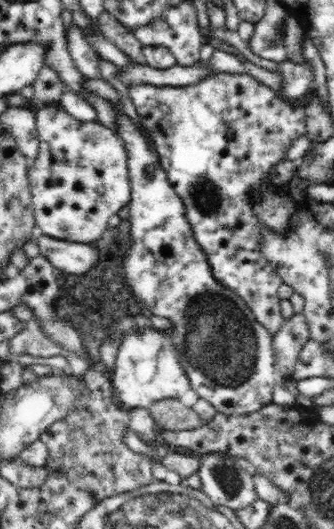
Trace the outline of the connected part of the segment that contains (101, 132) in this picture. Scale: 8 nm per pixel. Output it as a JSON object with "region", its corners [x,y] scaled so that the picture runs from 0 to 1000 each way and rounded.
{"region":[[[177,195],[108,200],[99,212],[117,293],[90,308],[84,336],[108,423],[135,446],[272,461],[308,444],[326,414],[386,384],[374,276],[332,242],[296,229],[237,229]]]}

